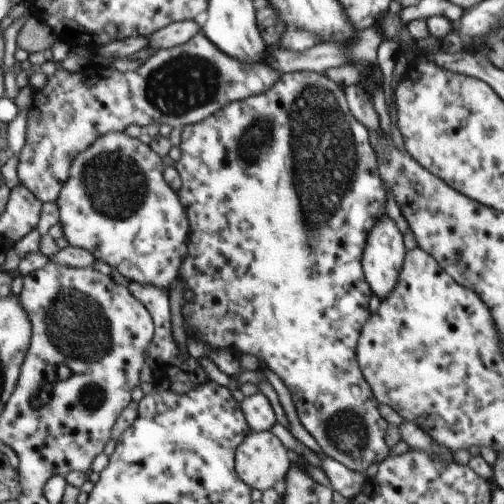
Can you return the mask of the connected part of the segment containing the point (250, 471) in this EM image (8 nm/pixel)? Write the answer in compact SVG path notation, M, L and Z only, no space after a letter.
M251 431L237 447L235 453L236 476L251 490L258 489L264 492L272 489L278 482L285 481L291 466L291 453L270 431Z

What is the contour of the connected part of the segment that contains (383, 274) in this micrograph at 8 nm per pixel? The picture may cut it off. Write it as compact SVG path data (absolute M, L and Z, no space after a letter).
M380 215L367 233L361 259L365 280L380 300L397 284L406 254L402 232L387 215Z

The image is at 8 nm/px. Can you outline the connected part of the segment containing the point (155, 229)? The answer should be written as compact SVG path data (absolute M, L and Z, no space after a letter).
M114 132L100 136L87 150L84 150L74 161L69 169L69 176L60 192L57 204L59 207L59 224L64 230L64 237L71 246L87 249L96 261L103 261L116 268L118 272L129 282L139 284L152 284L160 289L169 290L172 284L178 280L178 270L187 256L187 239L189 236L189 223L183 205L178 199L177 192L165 182L163 171L165 170L162 160L148 145L139 139L127 136L125 132Z

